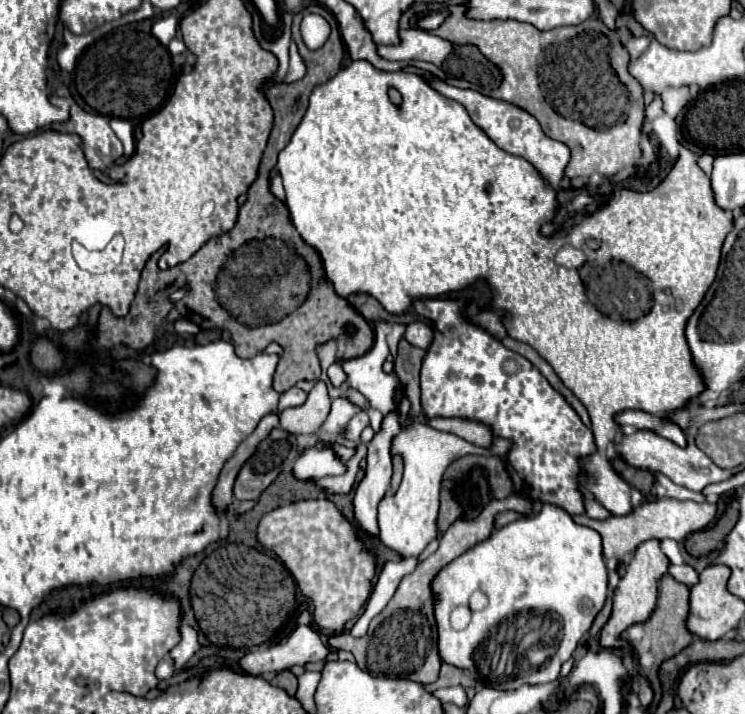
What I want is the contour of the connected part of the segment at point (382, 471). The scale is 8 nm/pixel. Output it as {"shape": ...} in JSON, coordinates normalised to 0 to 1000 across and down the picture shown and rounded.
{"shape":[[[521,578],[515,584],[513,592],[513,604],[502,609],[502,615],[494,620],[494,654],[491,654],[491,665],[483,674],[478,693],[475,693],[475,730],[483,738],[486,746],[491,746],[494,752],[507,752],[505,744],[505,721],[507,721],[507,704],[510,699],[515,699],[515,693],[521,690],[523,682],[523,668],[526,668],[526,637],[523,637],[523,623],[526,623],[526,612],[537,604],[537,587],[534,578]]]}

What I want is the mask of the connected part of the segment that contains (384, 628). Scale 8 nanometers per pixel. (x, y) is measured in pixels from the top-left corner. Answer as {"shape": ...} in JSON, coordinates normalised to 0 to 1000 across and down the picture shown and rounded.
{"shape":[[[685,693],[685,696],[671,699],[671,702],[658,702],[644,716],[644,721],[639,727],[628,727],[628,730],[615,727],[615,730],[609,730],[601,738],[601,744],[591,752],[588,772],[580,775],[566,789],[561,789],[558,800],[545,805],[537,814],[529,836],[521,842],[515,856],[499,867],[494,887],[489,892],[483,892],[483,895],[472,892],[470,887],[443,889],[440,892],[443,906],[472,912],[475,920],[478,920],[481,934],[486,940],[494,940],[494,943],[515,943],[515,945],[526,945],[526,948],[550,951],[550,954],[558,954],[558,957],[566,957],[566,959],[585,954],[593,923],[591,923],[591,915],[588,915],[588,906],[585,906],[585,901],[588,901],[588,878],[585,878],[585,867],[583,867],[580,811],[588,805],[588,800],[596,791],[601,791],[612,780],[617,780],[623,772],[628,772],[639,761],[658,752],[658,746],[663,741],[666,718],[682,716],[682,713],[690,713],[690,716],[703,718],[703,721],[717,721],[719,718],[709,699],[703,699],[698,693]]]}

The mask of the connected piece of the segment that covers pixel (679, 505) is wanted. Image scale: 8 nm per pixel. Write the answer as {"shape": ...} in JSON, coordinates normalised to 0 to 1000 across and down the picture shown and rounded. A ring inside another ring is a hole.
{"shape":[[[891,696],[891,699],[881,699],[881,702],[870,702],[870,704],[856,707],[851,713],[851,718],[846,718],[840,724],[816,724],[813,730],[797,730],[797,727],[792,727],[787,721],[776,721],[776,724],[770,724],[770,730],[779,732],[779,735],[795,738],[797,744],[803,744],[808,749],[811,780],[813,783],[819,783],[819,780],[835,783],[838,777],[851,775],[854,766],[862,758],[891,755],[891,752],[899,752],[905,758],[915,758],[926,746],[942,744],[958,727],[961,713],[964,713],[964,707],[961,704],[950,704],[950,702],[932,704],[932,702],[910,702],[910,699]]]}

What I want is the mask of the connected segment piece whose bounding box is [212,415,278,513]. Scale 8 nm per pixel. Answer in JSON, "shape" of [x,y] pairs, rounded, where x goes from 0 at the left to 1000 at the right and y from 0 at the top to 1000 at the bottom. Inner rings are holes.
{"shape":[[[357,581],[349,590],[349,595],[344,598],[344,604],[330,618],[325,618],[319,623],[319,629],[314,632],[314,637],[301,648],[301,657],[298,657],[298,662],[293,668],[293,676],[290,676],[287,688],[285,688],[285,707],[290,710],[290,716],[301,718],[301,716],[306,716],[311,710],[311,704],[314,704],[314,693],[311,693],[314,671],[317,671],[322,654],[330,648],[330,643],[341,634],[344,623],[360,609],[360,604],[365,598],[373,598],[373,581]]]}

